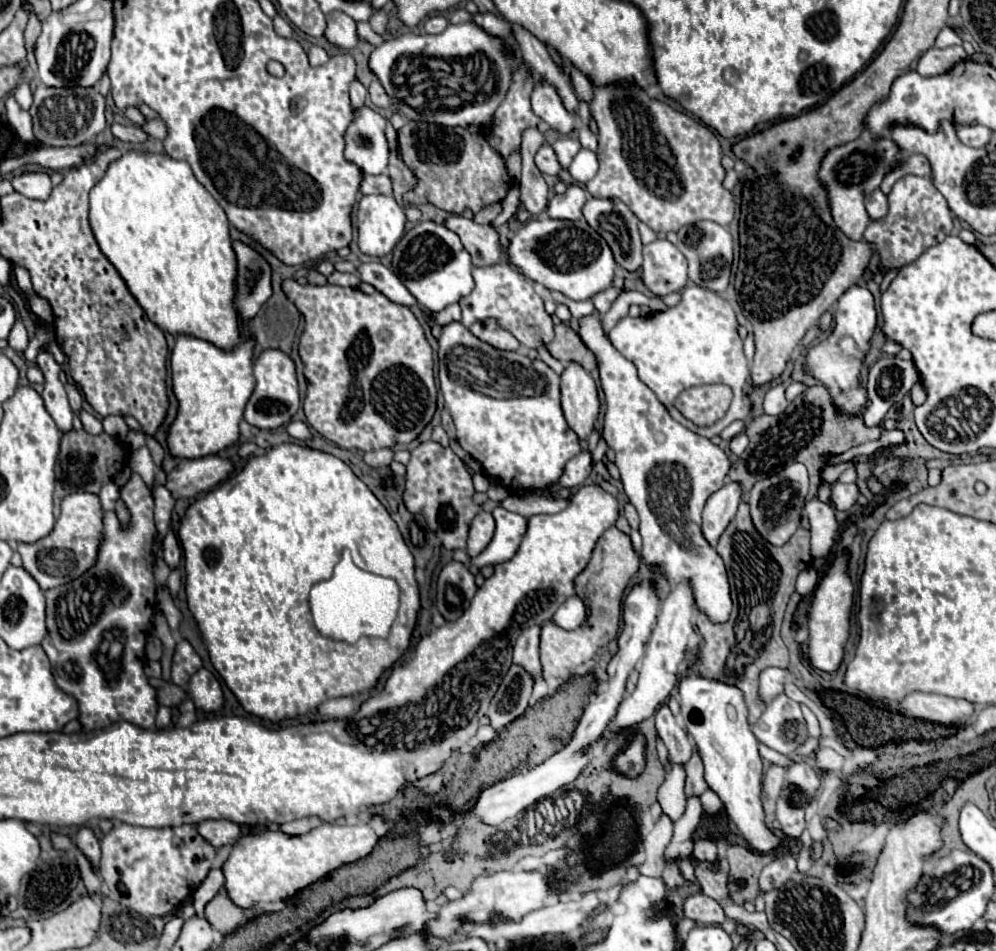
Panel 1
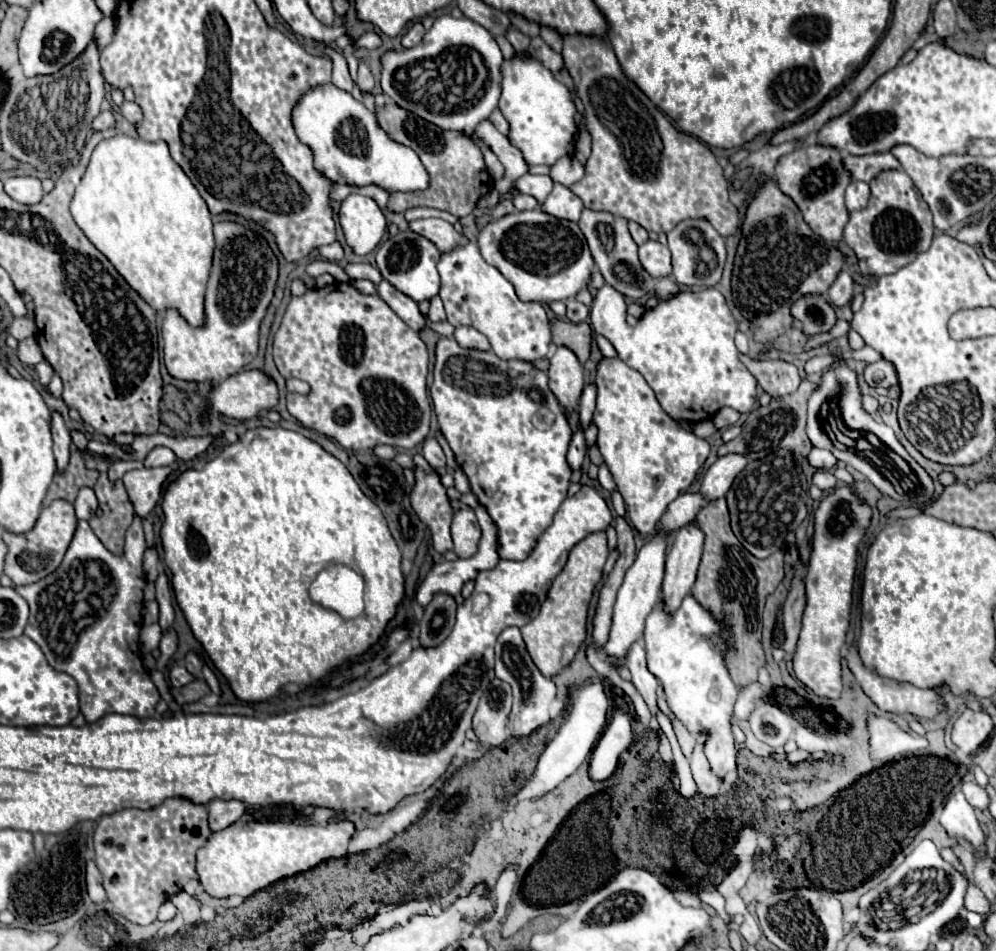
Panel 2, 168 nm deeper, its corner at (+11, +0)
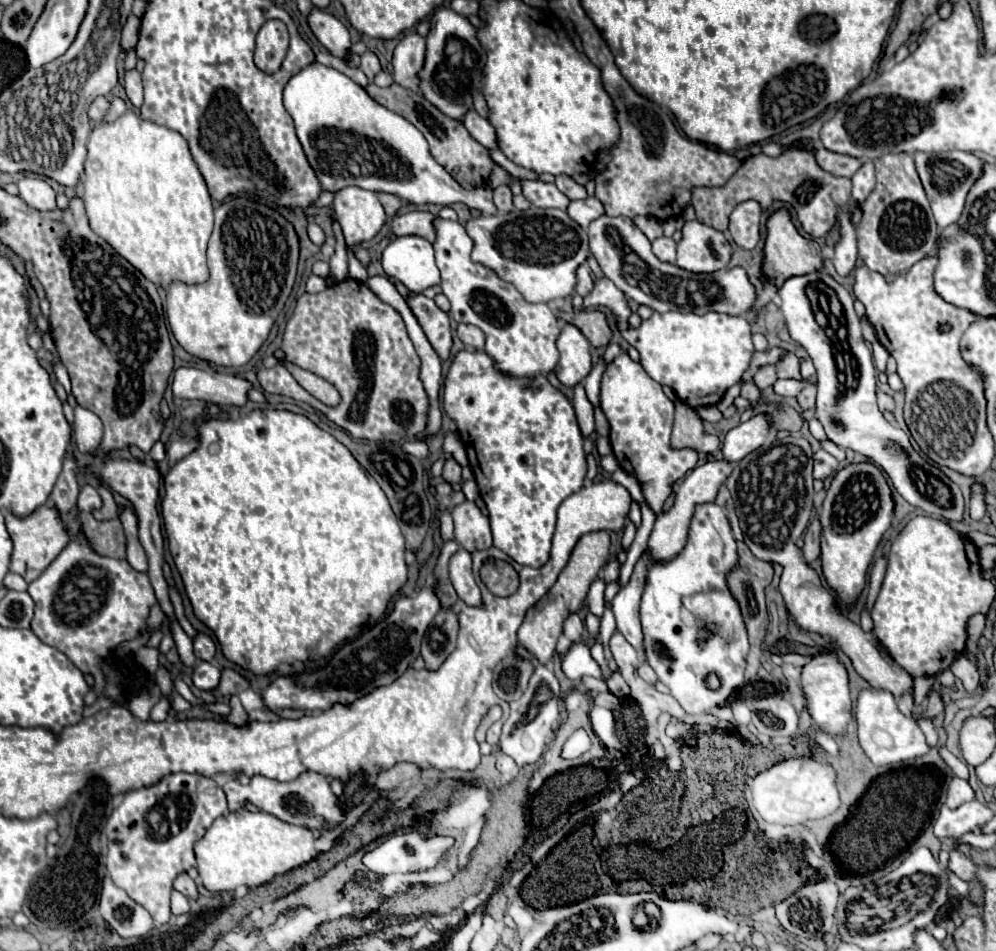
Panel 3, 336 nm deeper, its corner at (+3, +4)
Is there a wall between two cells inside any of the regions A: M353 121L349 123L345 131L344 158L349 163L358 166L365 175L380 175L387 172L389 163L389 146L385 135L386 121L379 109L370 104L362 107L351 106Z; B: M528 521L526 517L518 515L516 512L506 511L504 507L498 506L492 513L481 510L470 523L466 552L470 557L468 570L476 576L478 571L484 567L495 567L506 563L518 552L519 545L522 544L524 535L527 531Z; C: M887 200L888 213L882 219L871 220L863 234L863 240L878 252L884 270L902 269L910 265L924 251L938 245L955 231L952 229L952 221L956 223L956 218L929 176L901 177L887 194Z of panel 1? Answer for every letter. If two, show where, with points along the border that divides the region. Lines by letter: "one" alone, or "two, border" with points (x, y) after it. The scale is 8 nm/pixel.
A: one
B: two, border (492, 513), (494, 521), (493, 534), (485, 547), (477, 555), (470, 558)
C: one

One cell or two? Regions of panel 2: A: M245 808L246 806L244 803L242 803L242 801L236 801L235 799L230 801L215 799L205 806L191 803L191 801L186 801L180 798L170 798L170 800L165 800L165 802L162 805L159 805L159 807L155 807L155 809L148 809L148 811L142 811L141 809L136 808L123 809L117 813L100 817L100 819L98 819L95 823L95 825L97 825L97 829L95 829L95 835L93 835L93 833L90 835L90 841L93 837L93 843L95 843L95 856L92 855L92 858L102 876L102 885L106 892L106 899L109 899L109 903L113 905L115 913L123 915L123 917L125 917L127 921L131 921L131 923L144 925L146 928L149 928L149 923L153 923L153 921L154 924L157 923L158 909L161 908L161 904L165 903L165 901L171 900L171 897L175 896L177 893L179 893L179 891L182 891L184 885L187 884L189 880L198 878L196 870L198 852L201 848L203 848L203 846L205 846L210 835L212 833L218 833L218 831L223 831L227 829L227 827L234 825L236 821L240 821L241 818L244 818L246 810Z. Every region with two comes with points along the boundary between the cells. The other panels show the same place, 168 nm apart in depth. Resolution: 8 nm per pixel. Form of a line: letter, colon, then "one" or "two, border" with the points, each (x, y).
A: two, border (206, 806), (207, 823), (212, 832)

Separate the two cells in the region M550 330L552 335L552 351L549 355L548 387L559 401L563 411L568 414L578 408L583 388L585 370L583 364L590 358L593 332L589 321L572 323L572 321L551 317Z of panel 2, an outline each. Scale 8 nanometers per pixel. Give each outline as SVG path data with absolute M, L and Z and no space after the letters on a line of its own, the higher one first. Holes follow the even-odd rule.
M551 317L550 330L552 347L567 347L584 364L590 358L593 332L589 321L572 323L572 321Z
M553 347L549 359L549 389L566 414L576 411L586 386L583 364L567 347Z

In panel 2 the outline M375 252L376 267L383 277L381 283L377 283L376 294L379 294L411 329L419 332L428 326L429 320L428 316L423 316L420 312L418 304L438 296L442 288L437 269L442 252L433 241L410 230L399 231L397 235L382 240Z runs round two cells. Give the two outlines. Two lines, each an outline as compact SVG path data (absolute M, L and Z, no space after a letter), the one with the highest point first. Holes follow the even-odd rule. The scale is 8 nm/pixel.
M410 230L399 231L397 235L382 240L375 252L376 267L382 277L417 304L430 301L439 295L442 285L437 264L441 260L442 252L433 241Z
M382 279L381 283L377 283L376 294L389 305L396 315L401 317L411 329L420 331L428 326L428 316L423 316L419 310L418 304L411 297L401 293L399 289L391 285L386 279Z

